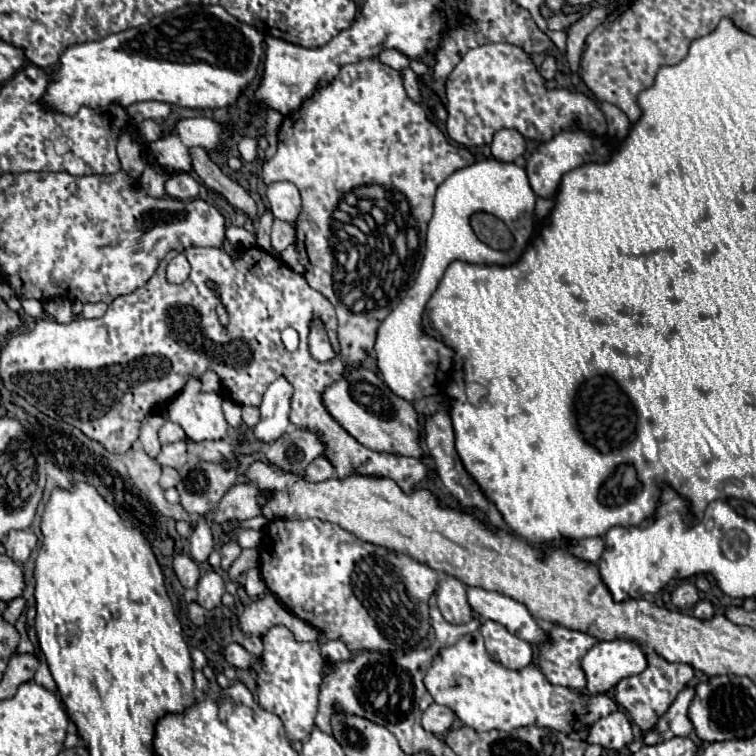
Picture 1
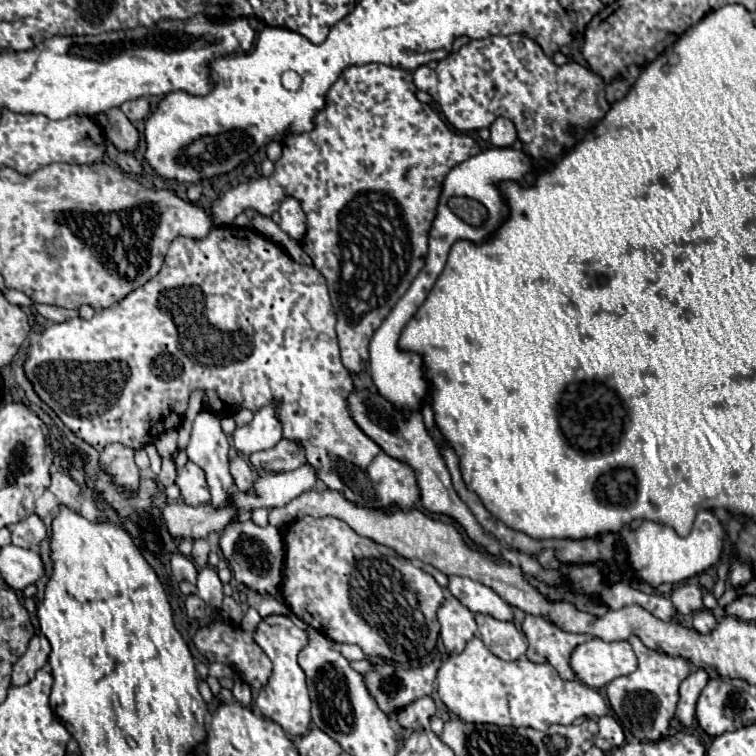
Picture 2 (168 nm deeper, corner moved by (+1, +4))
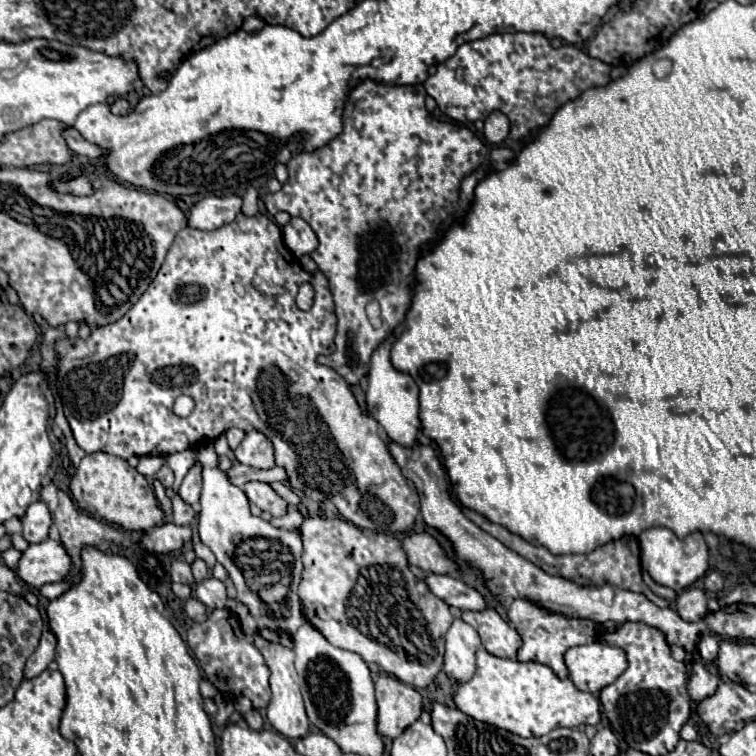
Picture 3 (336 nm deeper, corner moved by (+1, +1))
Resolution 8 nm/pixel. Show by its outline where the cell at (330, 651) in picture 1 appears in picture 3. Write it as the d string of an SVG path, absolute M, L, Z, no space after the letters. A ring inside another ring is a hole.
M382 673L376 677L376 703L378 703L378 723L382 737L394 739L406 727L410 727L422 713L420 693L404 685L402 681Z

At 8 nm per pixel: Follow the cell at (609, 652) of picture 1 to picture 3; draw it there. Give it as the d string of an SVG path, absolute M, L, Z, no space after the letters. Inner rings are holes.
M600 641L568 649L564 661L576 689L590 693L600 693L600 689L614 683L628 667L622 649Z

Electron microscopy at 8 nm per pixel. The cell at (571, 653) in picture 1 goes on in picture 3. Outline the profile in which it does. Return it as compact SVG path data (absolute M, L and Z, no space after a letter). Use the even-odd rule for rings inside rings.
M516 599L508 609L508 619L522 637L522 647L518 649L518 661L538 661L548 665L560 679L568 677L568 669L564 663L564 653L568 647L584 645L596 640L598 623L586 619L570 619L558 613L550 613L526 599Z

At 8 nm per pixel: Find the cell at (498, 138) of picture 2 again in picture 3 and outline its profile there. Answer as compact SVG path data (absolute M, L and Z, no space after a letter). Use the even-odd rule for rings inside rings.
M490 113L484 119L484 137L490 143L500 145L506 139L508 131L510 131L510 121L508 117L504 117L504 113Z

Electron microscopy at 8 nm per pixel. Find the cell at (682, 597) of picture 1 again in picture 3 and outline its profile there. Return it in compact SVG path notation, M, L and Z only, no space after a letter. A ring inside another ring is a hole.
M688 587L678 595L676 609L684 621L700 621L708 613L706 601L708 599L706 599L706 593L702 589Z

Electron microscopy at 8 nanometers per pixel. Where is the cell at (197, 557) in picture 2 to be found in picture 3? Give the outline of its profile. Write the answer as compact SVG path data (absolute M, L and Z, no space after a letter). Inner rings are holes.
M196 559L194 565L192 565L192 575L194 575L194 583L198 585L200 581L204 581L204 579L210 577L210 569L204 565L202 559Z

